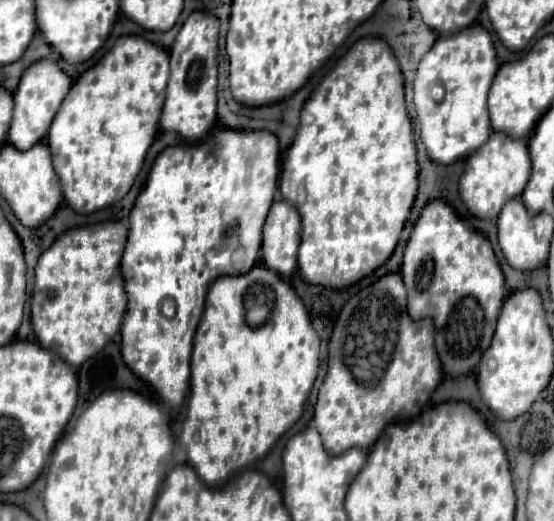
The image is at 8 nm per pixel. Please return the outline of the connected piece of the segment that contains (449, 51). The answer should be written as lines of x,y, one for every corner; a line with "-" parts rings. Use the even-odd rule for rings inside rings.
472,25
450,37
440,37
422,57
414,79
414,107
420,121
420,137
434,163
450,165
486,143
486,137
492,133
486,97
496,71
498,61
492,37
480,25
-
436,85
444,89
440,103
432,99
432,87

